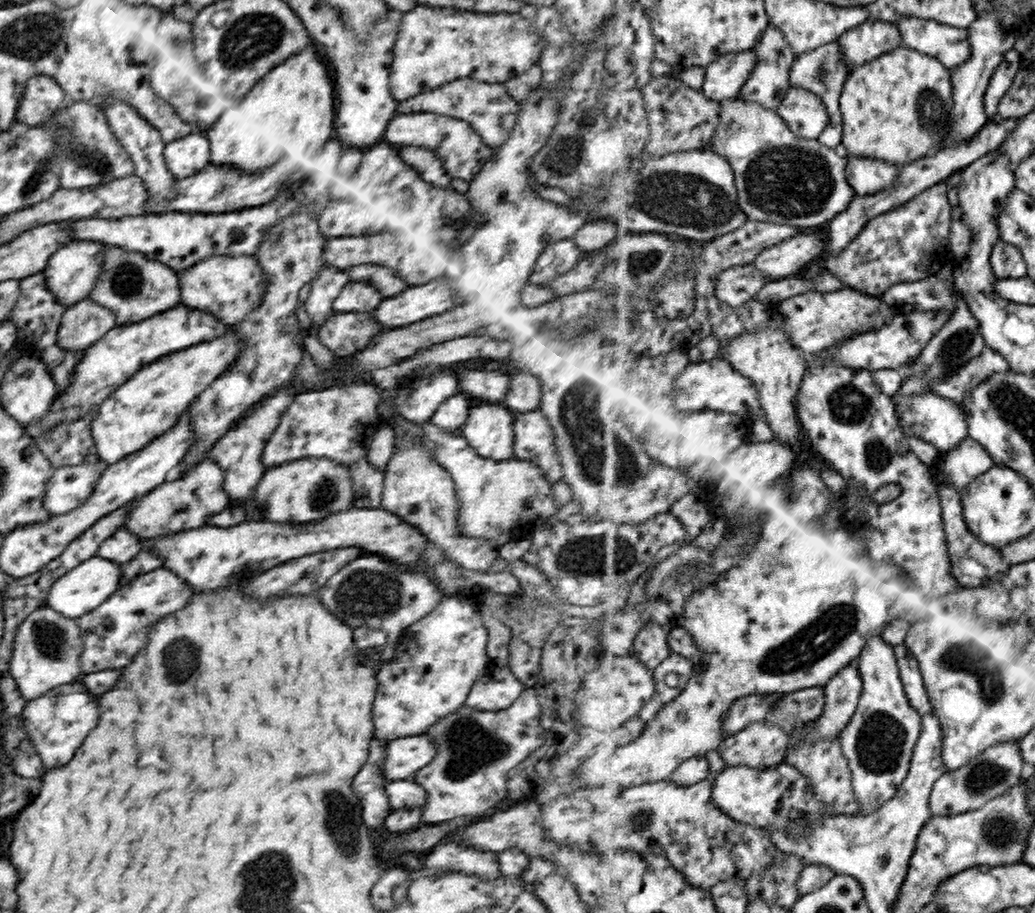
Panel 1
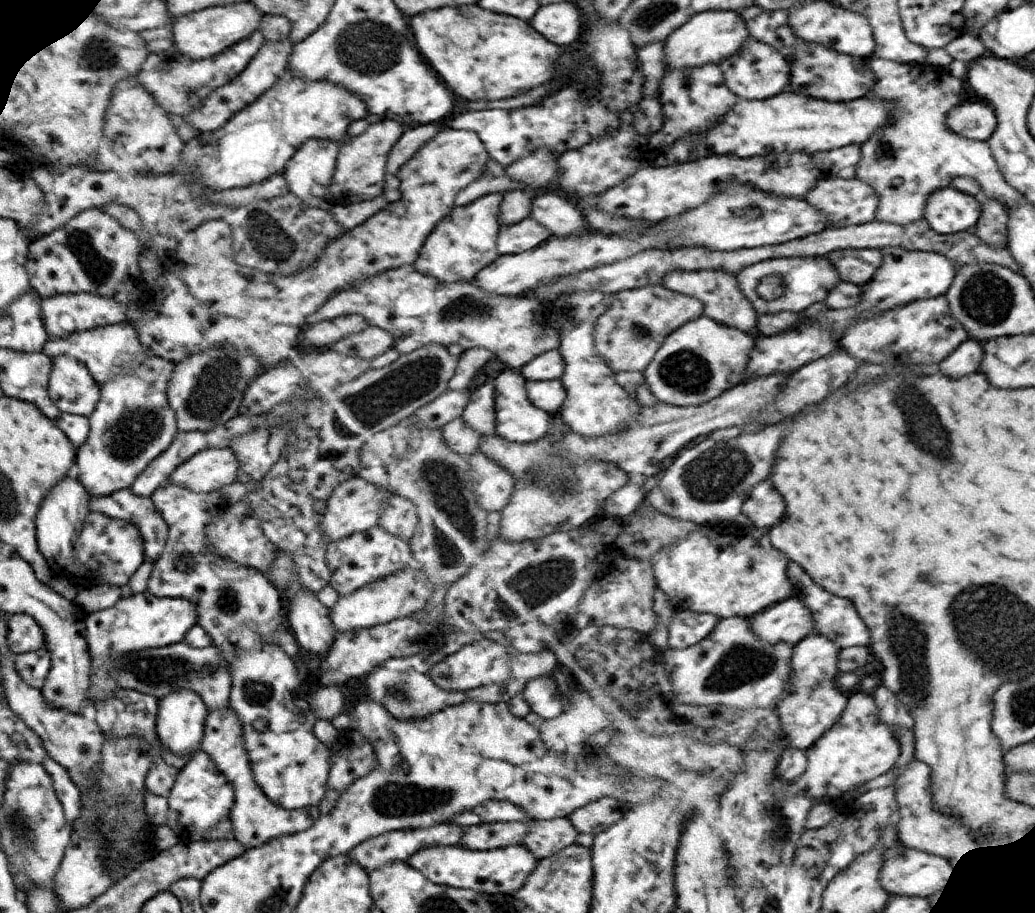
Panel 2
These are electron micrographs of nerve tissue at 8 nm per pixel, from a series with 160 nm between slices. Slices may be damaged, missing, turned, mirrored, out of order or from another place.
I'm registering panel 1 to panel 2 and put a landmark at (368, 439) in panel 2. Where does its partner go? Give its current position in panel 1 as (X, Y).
(622, 348)

